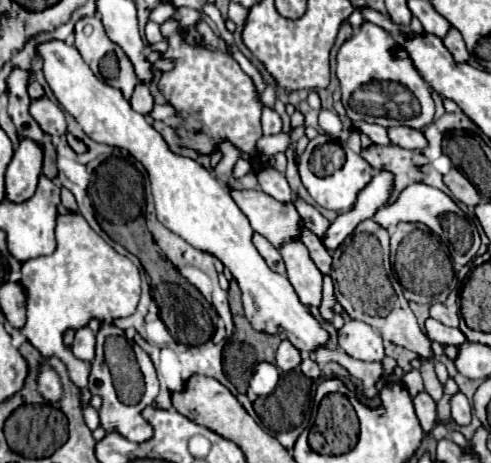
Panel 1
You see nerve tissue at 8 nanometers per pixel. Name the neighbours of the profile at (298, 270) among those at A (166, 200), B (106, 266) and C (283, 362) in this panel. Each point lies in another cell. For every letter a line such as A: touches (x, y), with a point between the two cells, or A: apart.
A: touches (295, 291)
B: apart
C: apart

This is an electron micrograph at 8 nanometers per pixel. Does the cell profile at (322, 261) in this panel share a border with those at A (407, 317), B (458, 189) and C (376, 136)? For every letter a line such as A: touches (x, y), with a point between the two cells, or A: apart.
A: touches (331, 262)
B: apart
C: apart

